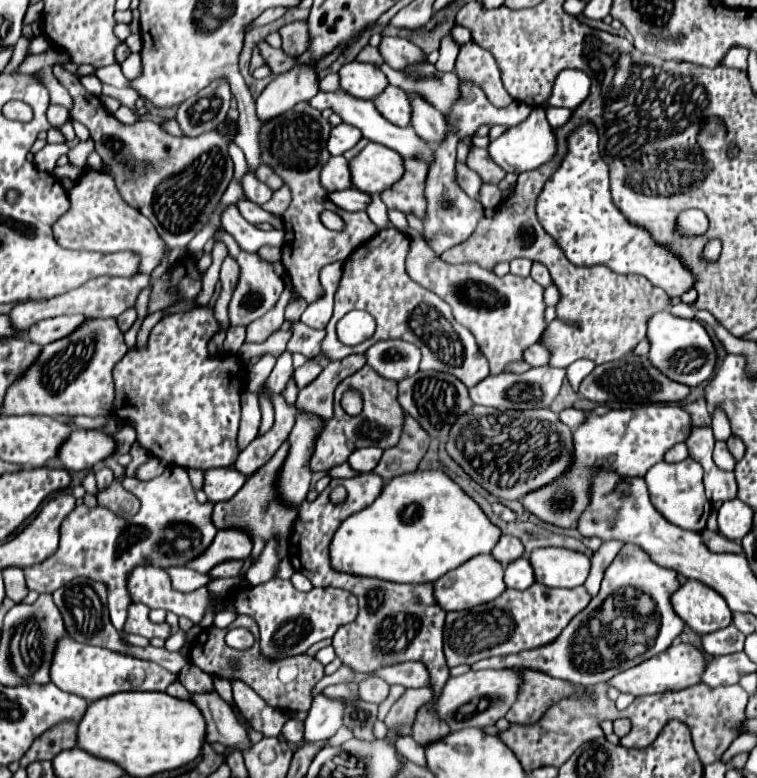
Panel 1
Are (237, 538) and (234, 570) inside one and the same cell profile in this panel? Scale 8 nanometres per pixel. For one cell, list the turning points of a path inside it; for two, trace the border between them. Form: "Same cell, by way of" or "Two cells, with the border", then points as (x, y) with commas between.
Two cells, with the border (208, 575), (208, 573), (211, 570), (213, 570), (215, 566), (218, 566), (223, 562), (243, 561)

